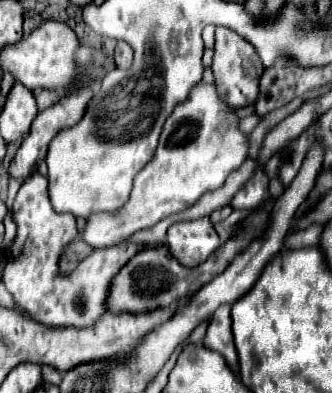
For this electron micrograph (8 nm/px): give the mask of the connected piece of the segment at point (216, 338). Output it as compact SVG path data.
M222 305L210 319L208 325L208 339L202 341L204 347L218 351L228 367L232 369L232 373L236 377L240 377L238 373L238 355L234 349L234 339L232 339L232 319L230 319L230 305Z

